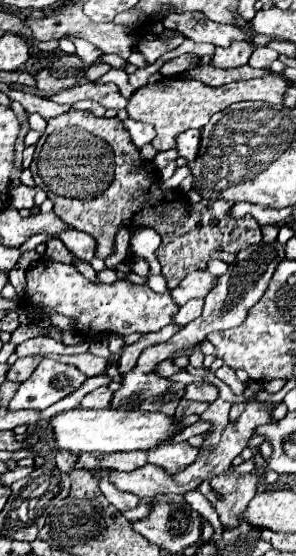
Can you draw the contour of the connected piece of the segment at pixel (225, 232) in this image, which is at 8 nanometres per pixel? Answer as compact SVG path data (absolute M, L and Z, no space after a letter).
M70 110L66 114L50 118L44 136L41 136L36 144L30 170L34 174L34 182L38 188L42 188L48 194L56 194L56 196L48 196L54 202L56 216L60 216L68 226L94 236L94 240L98 242L96 256L102 260L106 260L114 252L114 238L120 226L128 226L130 230L150 226L152 230L156 230L162 236L162 246L156 250L156 258L162 264L162 276L166 278L168 290L178 286L180 280L190 272L204 270L208 260L218 258L230 264L234 262L240 250L252 244L260 244L262 240L260 226L252 216L242 216L242 218L230 216L234 202L202 200L198 204L190 204L186 198L176 198L176 190L160 188L158 170L154 168L152 162L140 158L140 150L130 140L120 118L96 118L92 112L80 112L80 110Z

